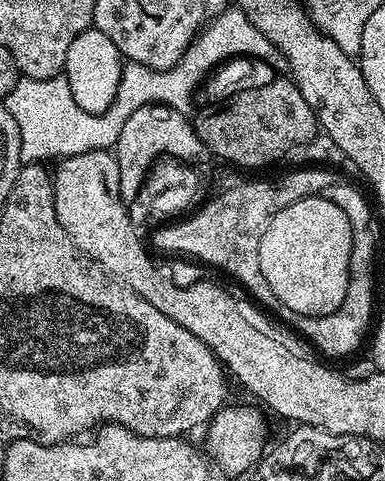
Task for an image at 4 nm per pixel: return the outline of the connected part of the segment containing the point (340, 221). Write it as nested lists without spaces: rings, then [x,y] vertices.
[[[321,194],[306,196],[294,204],[280,209],[272,219],[260,241],[258,260],[260,269],[276,297],[290,311],[301,315],[327,315],[340,305],[346,296],[348,281],[350,280],[350,255],[354,251],[352,245],[352,229],[344,209],[337,202],[334,203]]]

